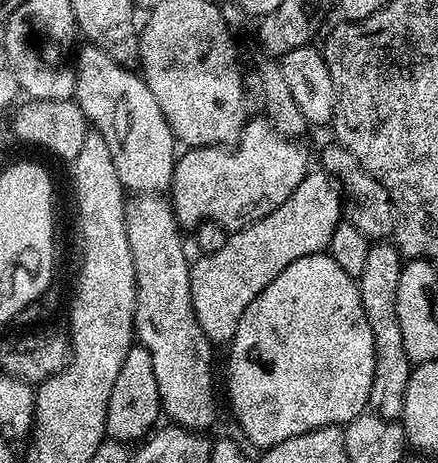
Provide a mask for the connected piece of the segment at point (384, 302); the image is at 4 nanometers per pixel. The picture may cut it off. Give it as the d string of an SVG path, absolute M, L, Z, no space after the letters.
M391 241L372 242L369 257L365 261L365 273L357 280L361 293L361 305L373 329L373 349L375 350L375 368L373 385L369 389L367 402L370 410L382 419L402 420L405 409L405 389L409 389L412 361L405 353L405 344L401 337L401 321L397 321L397 285L401 281L401 269L405 262L399 254L399 248Z

